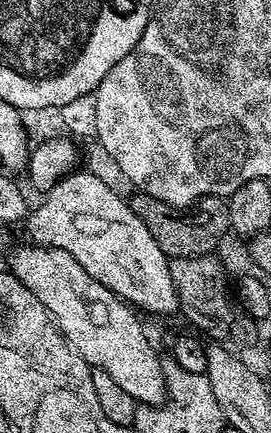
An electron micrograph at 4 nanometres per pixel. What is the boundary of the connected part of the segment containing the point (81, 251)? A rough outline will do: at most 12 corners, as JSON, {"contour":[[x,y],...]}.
{"contour":[[70,172],[29,221],[143,313],[179,311],[170,260],[127,201]]}

